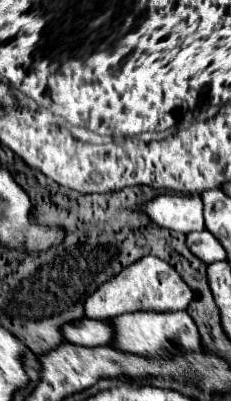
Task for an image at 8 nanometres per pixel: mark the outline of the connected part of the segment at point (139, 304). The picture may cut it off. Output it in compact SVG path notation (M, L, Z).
M148 255L142 257L136 265L126 267L126 271L110 279L110 283L104 283L102 289L98 289L90 297L90 301L86 301L84 311L90 319L112 319L132 311L182 311L188 307L192 297L194 293L182 281L174 267L158 257Z

